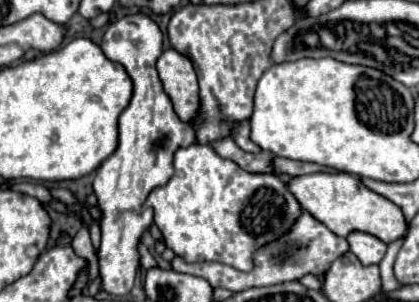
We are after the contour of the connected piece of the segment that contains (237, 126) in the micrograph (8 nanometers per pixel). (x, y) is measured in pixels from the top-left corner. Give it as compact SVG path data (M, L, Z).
M237 121L233 123L231 127L231 137L235 139L235 143L243 149L243 151L249 151L249 153L259 153L259 145L255 145L251 139L249 139L249 121Z

